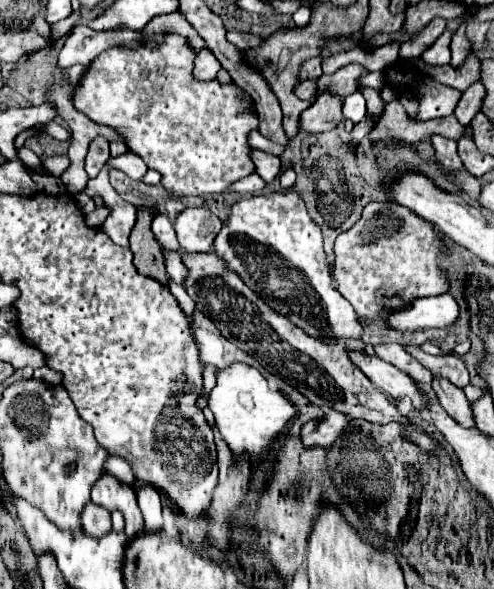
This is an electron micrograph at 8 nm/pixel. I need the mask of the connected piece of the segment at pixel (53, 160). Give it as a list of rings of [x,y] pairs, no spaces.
[[[53,156],[45,159],[42,158],[42,168],[40,169],[34,169],[30,166],[26,166],[25,169],[29,174],[36,172],[43,175],[60,177],[65,172],[67,166],[69,166],[69,158],[67,156]]]

